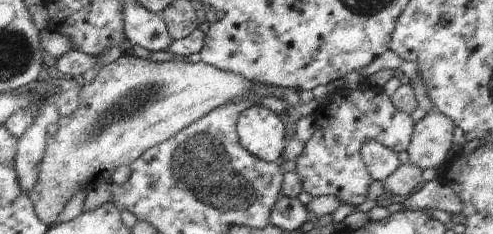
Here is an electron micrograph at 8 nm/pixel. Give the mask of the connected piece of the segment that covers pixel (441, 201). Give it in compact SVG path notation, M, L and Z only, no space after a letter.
M438 179L423 183L418 191L405 198L403 204L406 210L440 209L449 214L463 211L458 196Z

